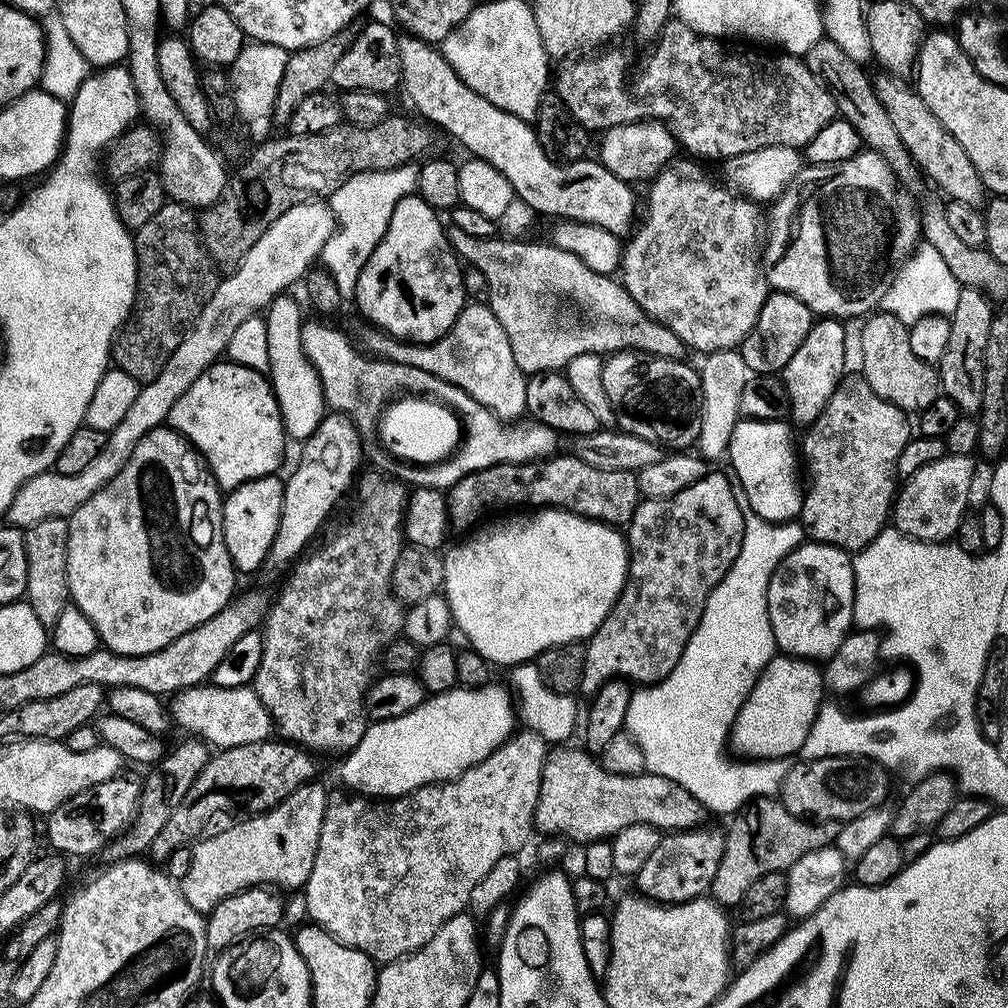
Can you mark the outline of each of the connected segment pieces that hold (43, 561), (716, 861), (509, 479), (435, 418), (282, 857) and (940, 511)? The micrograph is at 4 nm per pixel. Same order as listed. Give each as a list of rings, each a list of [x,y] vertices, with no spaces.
[[[65,517],[46,518],[24,532],[26,546],[26,603],[38,614],[38,622],[51,629],[58,622],[62,610],[70,603],[68,579],[66,578],[66,542],[68,521]]]
[[[688,828],[684,832],[661,835],[658,846],[650,853],[650,859],[634,877],[635,891],[657,904],[681,904],[687,900],[701,899],[711,889],[714,874],[722,863],[725,829]]]
[[[560,455],[528,460],[525,464],[495,464],[466,474],[466,478],[459,480],[446,492],[451,527],[471,529],[501,510],[516,510],[521,506],[532,510],[560,508],[563,512],[573,512],[575,516],[613,526],[627,526],[632,521],[634,510],[642,499],[635,472],[594,470],[594,466],[586,466],[586,462],[577,456]]]
[[[402,391],[400,395],[384,403],[384,408],[378,410],[373,432],[373,445],[384,447],[394,459],[402,464],[410,464],[414,470],[425,468],[439,460],[448,460],[452,453],[461,446],[462,425],[460,417],[452,408],[445,408],[443,402],[434,398],[434,394],[421,392]]]
[[[320,782],[304,784],[268,812],[229,823],[224,826],[229,828],[221,827],[216,830],[221,832],[213,831],[195,841],[191,845],[190,868],[178,884],[186,902],[190,902],[194,910],[207,914],[218,902],[247,888],[303,889],[310,870],[314,870],[314,854],[318,854],[318,838],[322,834],[322,818],[329,795],[329,789],[324,789]]]
[[[946,454],[930,466],[922,466],[918,474],[907,477],[899,485],[890,513],[891,523],[903,536],[912,540],[925,540],[928,544],[948,542],[960,528],[968,499],[972,496],[972,479],[976,476],[976,464],[972,456]]]

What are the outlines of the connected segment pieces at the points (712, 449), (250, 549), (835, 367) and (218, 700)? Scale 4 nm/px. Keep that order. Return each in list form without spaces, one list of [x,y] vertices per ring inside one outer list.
[[[731,348],[707,353],[703,360],[704,365],[699,365],[698,368],[702,382],[702,426],[695,447],[705,461],[723,461],[728,455],[730,434],[734,434],[734,426],[742,419],[738,410],[738,398],[746,387],[750,373],[746,362],[742,362],[742,354]]]
[[[276,474],[254,478],[231,489],[223,497],[223,502],[224,537],[232,565],[240,574],[256,572],[260,567],[263,569],[268,559],[270,542],[274,542],[274,534],[278,534],[278,518],[284,505],[284,480]]]
[[[820,318],[815,321],[806,334],[806,342],[798,346],[794,358],[786,362],[782,379],[788,395],[788,416],[793,425],[807,426],[815,422],[818,414],[826,410],[830,394],[840,385],[846,375],[844,369],[844,328],[839,319]]]
[[[205,682],[195,688],[183,688],[171,697],[170,720],[175,727],[177,724],[178,727],[185,728],[185,733],[208,741],[216,750],[250,746],[250,742],[269,739],[274,732],[267,710],[250,686],[220,688],[216,684]]]

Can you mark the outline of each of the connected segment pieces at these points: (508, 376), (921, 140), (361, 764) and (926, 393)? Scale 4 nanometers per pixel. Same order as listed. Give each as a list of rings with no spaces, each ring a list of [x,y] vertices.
[[[465,303],[454,326],[433,344],[410,344],[379,330],[368,330],[362,348],[365,353],[382,360],[402,362],[406,366],[418,366],[426,374],[434,374],[470,394],[474,402],[486,406],[505,422],[516,422],[526,412],[526,374],[514,362],[514,350],[510,350],[510,338],[502,330],[502,322],[494,318],[487,303]]]
[[[881,71],[879,75],[874,80],[878,101],[885,107],[913,165],[917,169],[920,167],[945,192],[948,200],[973,206],[983,205],[986,200],[985,177],[978,170],[974,170],[974,162],[970,162],[970,157],[966,155],[966,150],[962,150],[954,134],[950,134],[950,130],[946,130],[946,126],[942,126],[942,122],[934,118],[930,106],[922,102],[922,98],[908,80],[899,80],[897,76],[886,71]]]
[[[495,682],[486,683],[481,688],[457,686],[429,695],[414,710],[410,710],[410,714],[369,723],[358,746],[343,757],[345,760],[340,768],[340,776],[349,784],[345,785],[353,793],[369,798],[395,798],[405,796],[415,788],[443,784],[446,780],[460,776],[470,766],[482,762],[482,758],[486,758],[513,735],[517,727],[515,724],[518,724],[518,712],[514,707],[513,693],[507,687],[504,688],[499,688]]]
[[[876,310],[863,321],[860,328],[860,368],[864,381],[894,406],[909,414],[919,414],[930,402],[941,395],[940,378],[937,369],[927,364],[910,346],[909,325],[898,322],[889,312]]]

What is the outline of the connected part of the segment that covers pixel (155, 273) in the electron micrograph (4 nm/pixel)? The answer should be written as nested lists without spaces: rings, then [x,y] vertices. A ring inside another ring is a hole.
[[[165,202],[162,210],[146,222],[146,226],[135,229],[136,242],[136,300],[132,303],[132,313],[124,321],[124,327],[120,329],[113,345],[111,359],[115,367],[121,368],[130,378],[137,382],[147,382],[158,378],[162,366],[178,350],[178,342],[187,334],[193,322],[198,318],[202,306],[214,294],[218,283],[217,265],[213,264],[204,249],[204,241],[201,240],[198,231],[198,216],[187,204]]]

